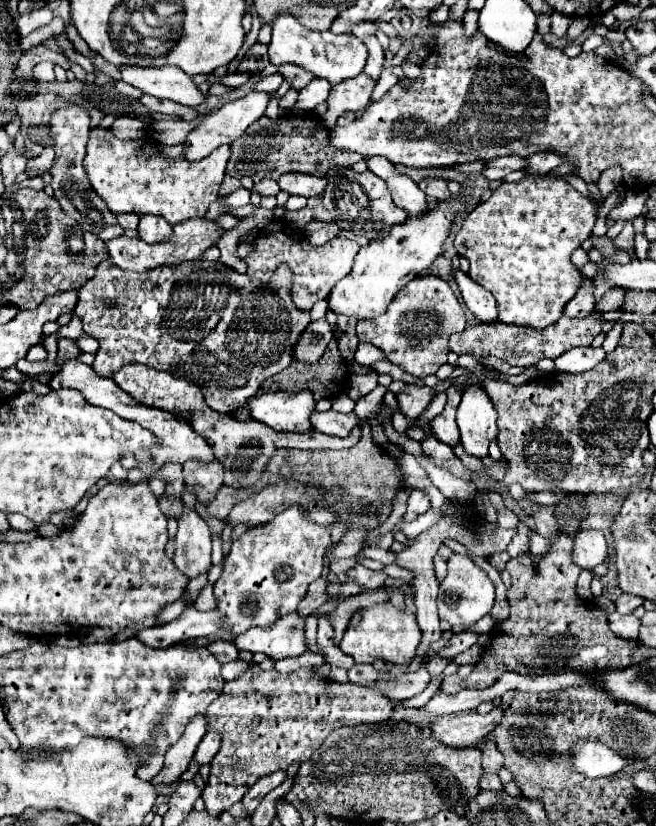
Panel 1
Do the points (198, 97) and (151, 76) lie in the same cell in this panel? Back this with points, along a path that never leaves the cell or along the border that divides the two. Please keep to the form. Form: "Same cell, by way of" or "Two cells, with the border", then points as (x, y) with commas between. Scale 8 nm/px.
Same cell, by way of (163, 82)

